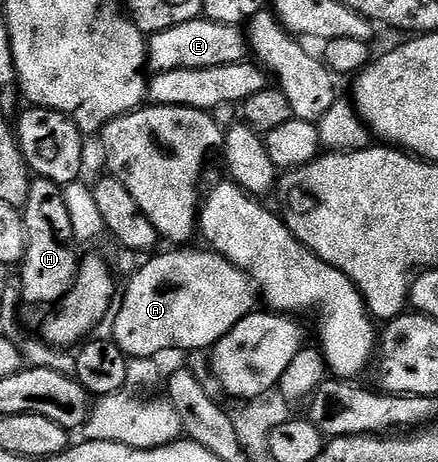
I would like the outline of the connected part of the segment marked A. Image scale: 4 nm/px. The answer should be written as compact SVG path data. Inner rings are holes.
M168 249L165 255L156 253L149 263L144 263L132 275L128 288L123 288L118 310L111 320L112 332L110 338L122 349L122 353L136 361L148 361L152 355L160 355L163 351L200 351L211 349L214 344L238 321L253 314L258 303L258 291L251 279L237 269L233 263L226 261L221 255L211 249L204 251L188 251L192 249Z

